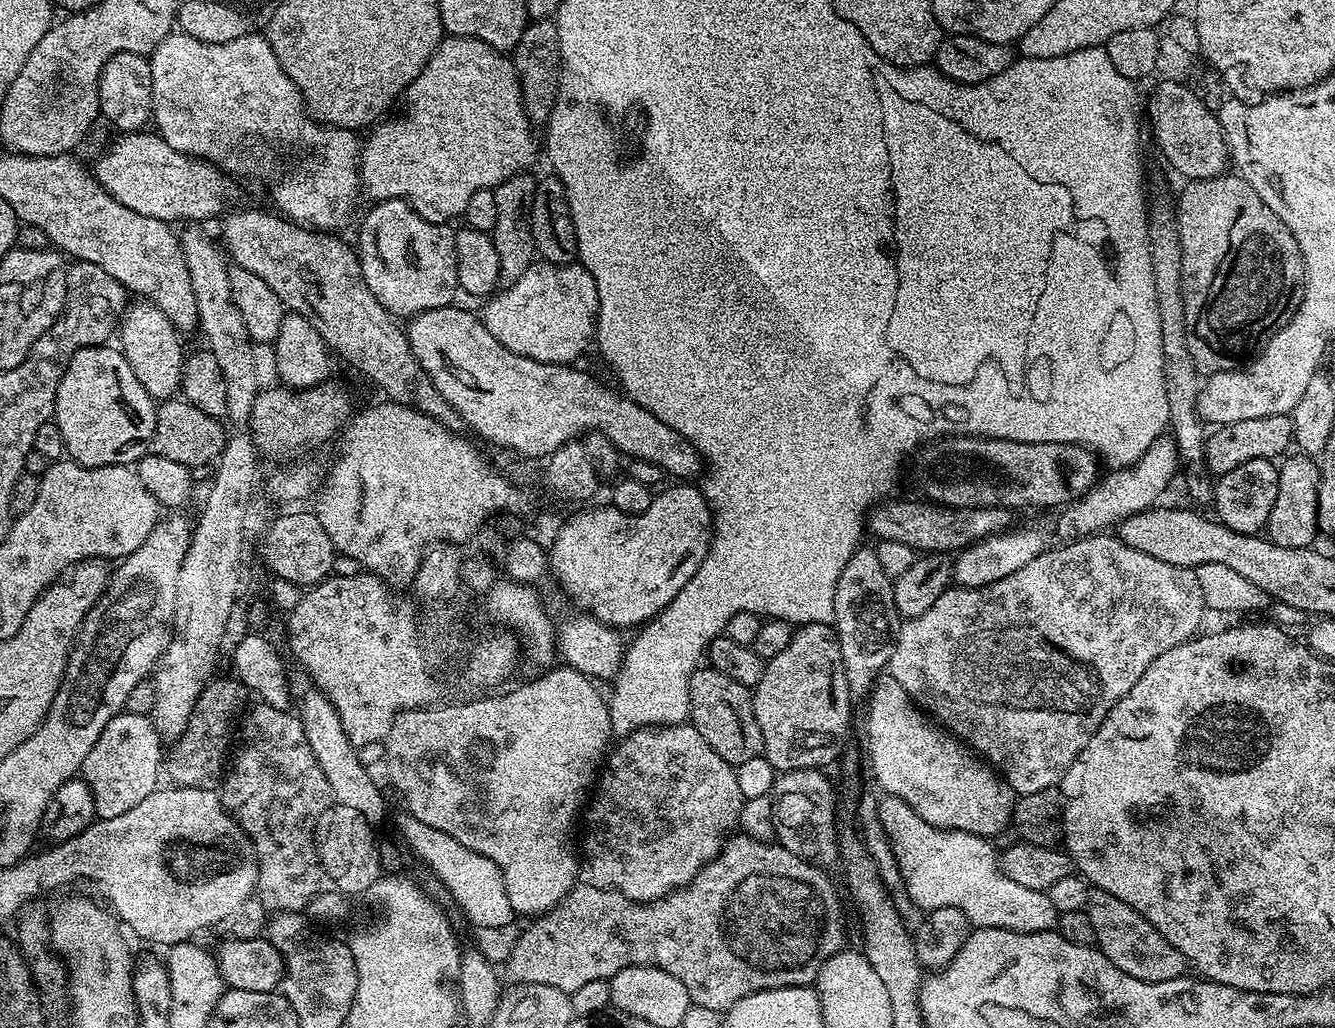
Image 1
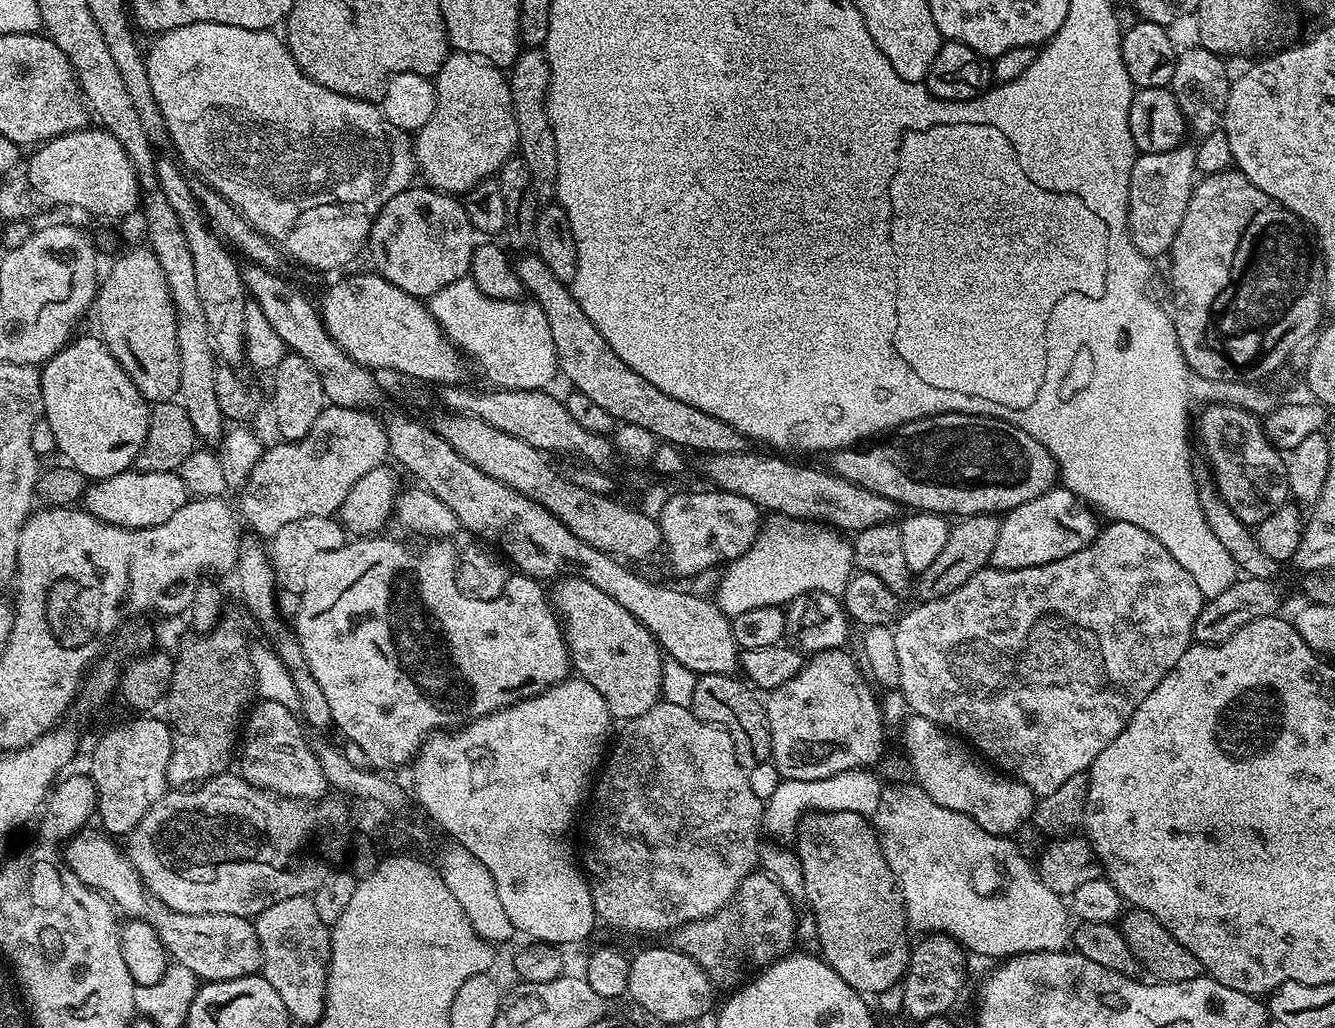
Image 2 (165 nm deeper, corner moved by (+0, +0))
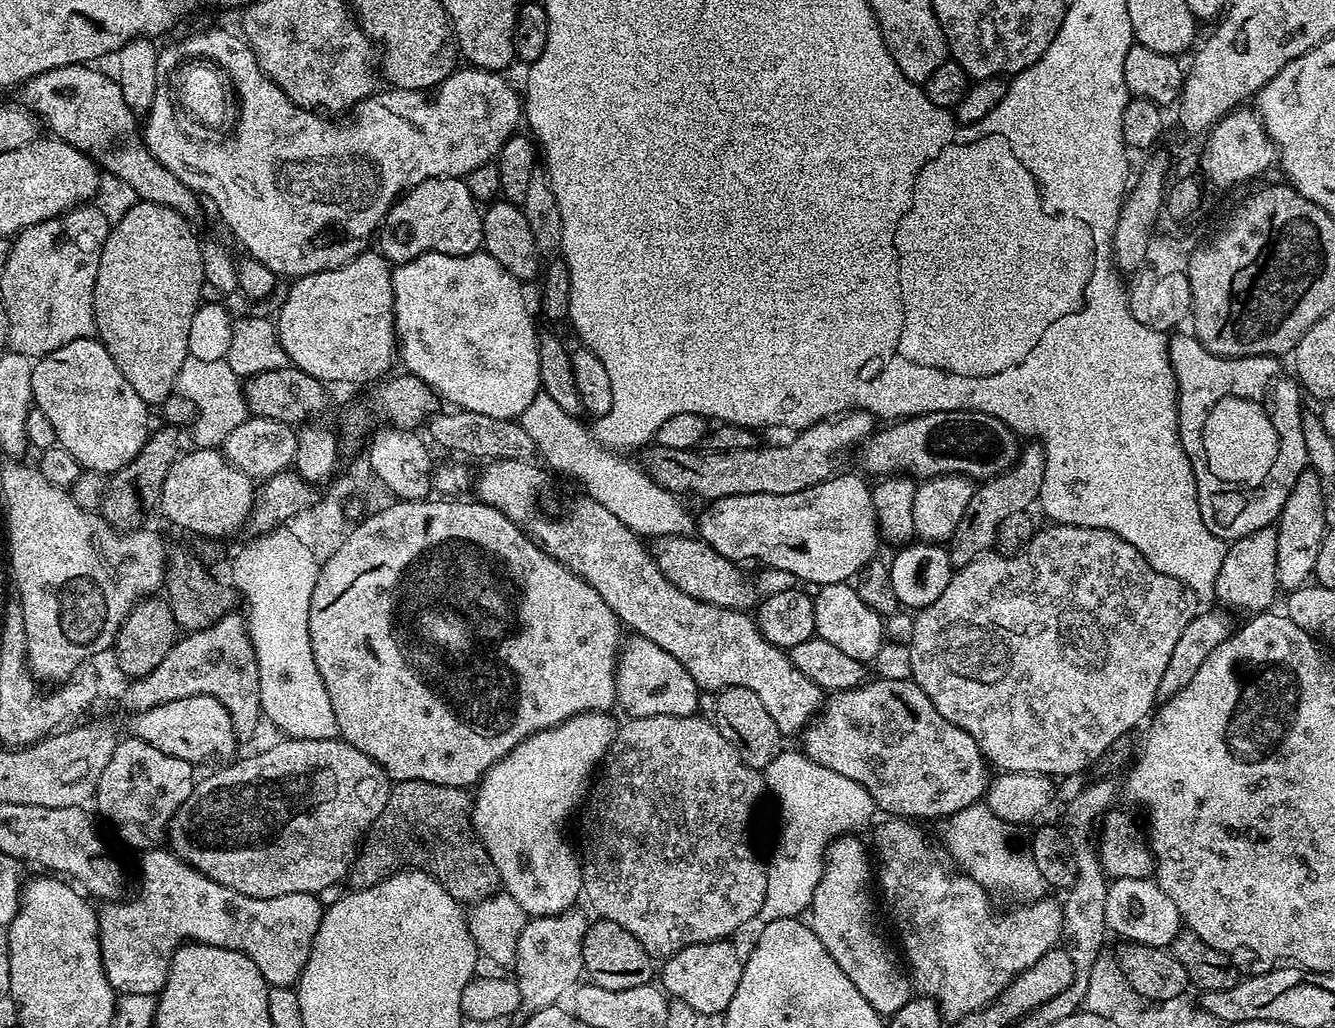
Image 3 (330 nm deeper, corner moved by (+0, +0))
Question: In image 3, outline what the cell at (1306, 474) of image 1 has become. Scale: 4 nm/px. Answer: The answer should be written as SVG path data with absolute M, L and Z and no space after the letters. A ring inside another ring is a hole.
M1269 526L1262 530L1254 530L1254 534L1246 534L1242 538L1231 541L1227 545L1228 553L1222 562L1222 570L1218 570L1216 583L1216 600L1225 609L1233 613L1259 614L1269 611L1276 600L1278 585L1278 538L1275 527Z

